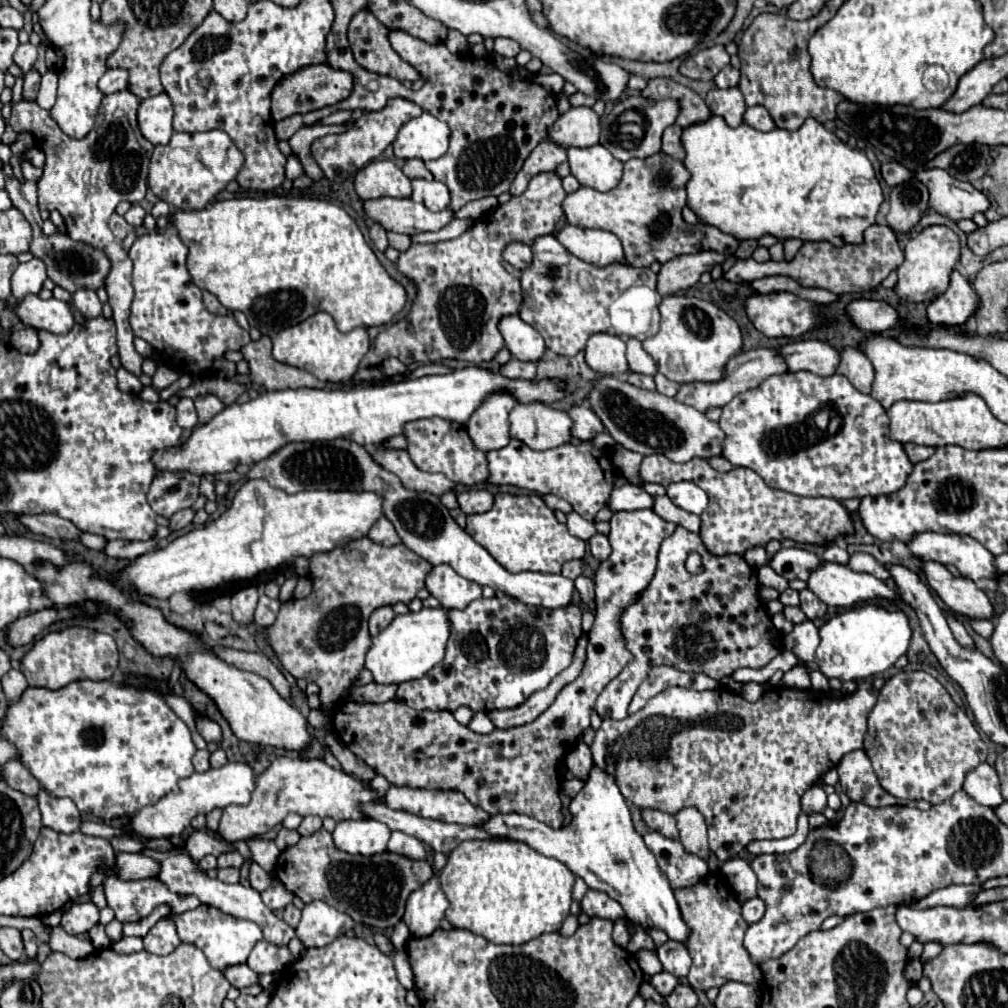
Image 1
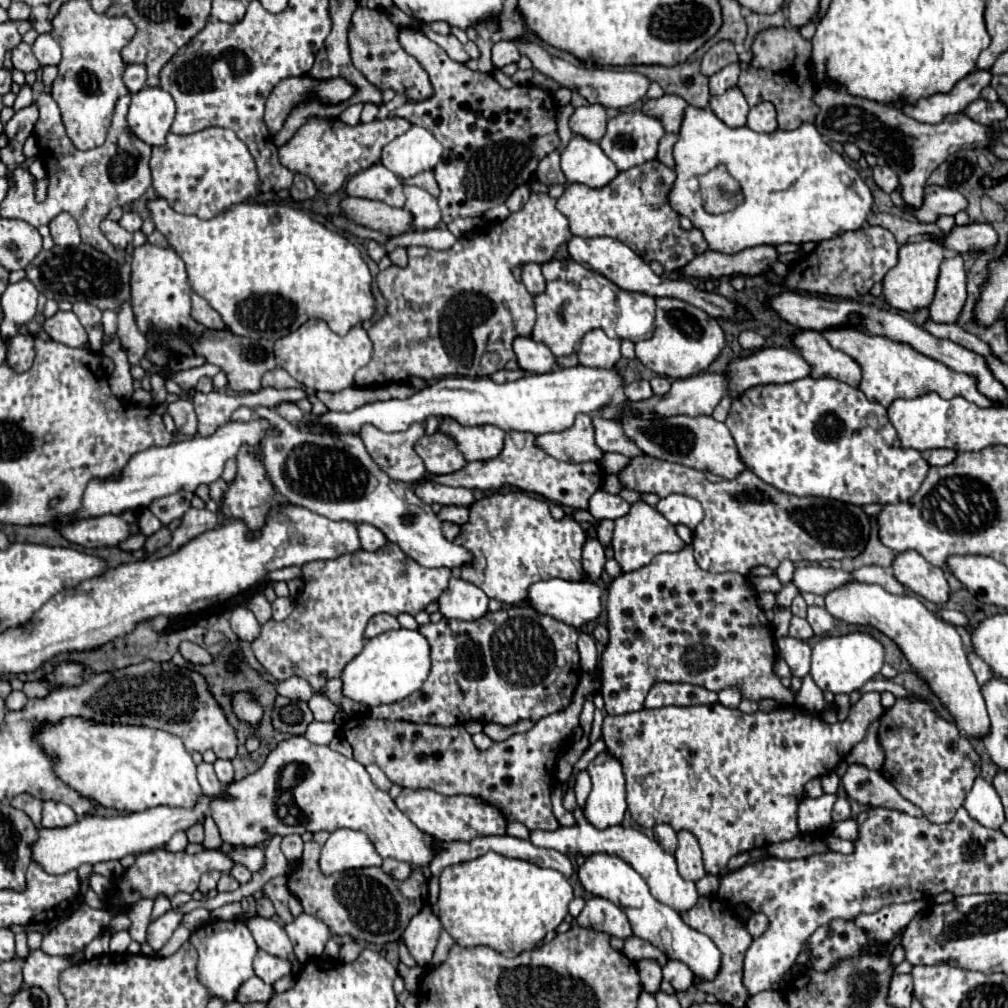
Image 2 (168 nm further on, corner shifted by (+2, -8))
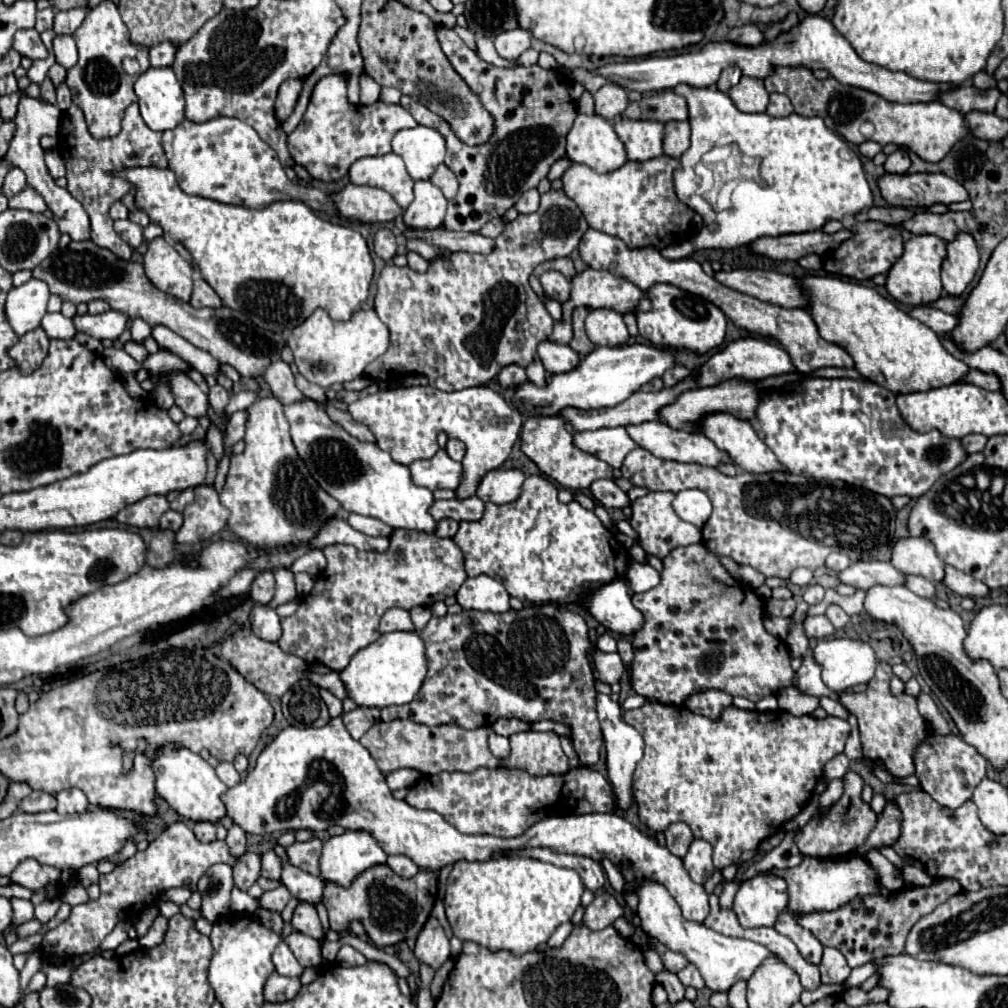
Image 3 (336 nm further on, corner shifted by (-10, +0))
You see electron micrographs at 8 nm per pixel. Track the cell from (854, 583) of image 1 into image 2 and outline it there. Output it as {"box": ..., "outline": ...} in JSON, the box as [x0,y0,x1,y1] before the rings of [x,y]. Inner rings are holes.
{"box":[825,582,989,740],"outline":[[[851,582],[835,592],[829,592],[825,596],[825,608],[831,612],[831,616],[845,620],[847,624],[873,626],[875,630],[891,638],[899,646],[907,662],[913,666],[915,674],[931,688],[931,692],[955,718],[955,726],[959,728],[959,734],[963,738],[983,740],[989,734],[989,714],[985,710],[981,686],[967,660],[961,636],[957,634],[955,626],[939,620],[935,612],[931,612],[921,602],[921,598],[895,596],[877,584]]]}

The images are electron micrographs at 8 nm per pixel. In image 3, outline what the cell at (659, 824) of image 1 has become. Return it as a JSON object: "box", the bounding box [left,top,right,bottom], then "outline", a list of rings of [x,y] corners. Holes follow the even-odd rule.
{"box":[665,822,693,858],"outline":[[[675,822],[665,830],[665,840],[667,840],[667,848],[675,856],[683,858],[689,850],[689,844],[693,842],[693,834],[691,834],[691,828],[685,822]]]}

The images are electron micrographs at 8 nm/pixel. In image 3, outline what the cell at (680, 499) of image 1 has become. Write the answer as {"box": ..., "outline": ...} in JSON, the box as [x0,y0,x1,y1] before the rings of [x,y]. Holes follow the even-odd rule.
{"box":[673,488,711,528],"outline":[[[697,488],[677,492],[675,500],[673,500],[673,508],[679,514],[679,518],[683,518],[683,520],[687,520],[699,528],[711,516],[711,500],[705,492],[697,490]]]}

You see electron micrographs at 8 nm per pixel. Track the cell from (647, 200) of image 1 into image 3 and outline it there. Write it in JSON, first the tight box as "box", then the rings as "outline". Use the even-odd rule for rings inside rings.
{"box":[563,156,693,250],"outline":[[[659,156],[647,162],[627,162],[615,172],[597,174],[585,164],[573,164],[563,174],[563,192],[575,200],[591,228],[621,238],[627,246],[655,246],[663,250],[673,242],[687,240],[693,210],[683,204],[673,188],[673,172],[679,162]]]}

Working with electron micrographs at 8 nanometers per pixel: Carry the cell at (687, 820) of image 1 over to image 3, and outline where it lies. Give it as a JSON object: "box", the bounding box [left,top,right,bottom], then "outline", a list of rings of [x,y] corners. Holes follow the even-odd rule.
{"box":[683,838,715,882],"outline":[[[695,838],[689,846],[689,852],[687,856],[683,858],[685,862],[685,868],[689,870],[691,878],[695,882],[705,882],[711,878],[715,866],[711,862],[711,844],[707,840],[701,840],[701,838]]]}

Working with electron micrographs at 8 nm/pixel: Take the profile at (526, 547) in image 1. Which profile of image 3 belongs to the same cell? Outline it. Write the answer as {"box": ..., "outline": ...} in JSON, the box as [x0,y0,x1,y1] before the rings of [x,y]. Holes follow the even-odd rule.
{"box":[453,476,629,606],"outline":[[[529,476],[523,482],[523,492],[517,500],[509,504],[485,504],[485,514],[477,522],[461,522],[457,534],[453,536],[455,544],[465,554],[465,572],[467,576],[487,574],[503,582],[505,590],[519,598],[537,604],[557,604],[557,606],[571,606],[577,602],[579,594],[585,590],[593,590],[595,586],[607,584],[617,576],[623,578],[629,554],[617,542],[615,534],[609,532],[599,518],[585,510],[577,500],[569,504],[561,504],[557,500],[557,488],[543,476]]]}

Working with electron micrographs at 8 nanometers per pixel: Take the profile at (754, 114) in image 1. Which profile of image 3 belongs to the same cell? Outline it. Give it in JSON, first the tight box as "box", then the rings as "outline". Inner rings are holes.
{"box":[765,92,793,118],"outline":[[[773,92],[771,98],[769,98],[769,106],[767,106],[765,114],[773,116],[773,118],[783,118],[783,116],[793,114],[793,106],[791,106],[791,102],[789,102],[789,98],[785,94]]]}

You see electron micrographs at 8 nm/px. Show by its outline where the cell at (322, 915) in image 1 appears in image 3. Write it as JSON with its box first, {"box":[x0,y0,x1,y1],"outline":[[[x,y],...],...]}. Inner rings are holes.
{"box":[291,904,325,940],"outline":[[[301,904],[301,906],[297,906],[291,924],[293,924],[295,930],[301,930],[303,934],[307,934],[307,936],[311,936],[311,938],[315,938],[315,940],[323,940],[323,938],[325,938],[323,924],[321,924],[321,920],[319,920],[319,916],[317,916],[315,906],[311,906],[311,904]]]}

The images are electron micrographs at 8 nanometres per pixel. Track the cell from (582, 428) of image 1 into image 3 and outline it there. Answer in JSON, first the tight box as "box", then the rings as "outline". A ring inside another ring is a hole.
{"box":[625,420,729,466],"outline":[[[661,420],[643,422],[643,424],[629,424],[625,430],[631,436],[631,440],[635,440],[637,446],[653,452],[655,456],[659,456],[663,460],[697,462],[697,464],[705,464],[705,466],[717,466],[719,462],[729,462],[729,456],[723,450],[719,450],[711,440],[707,440],[703,434],[691,434],[685,430],[675,430]]]}

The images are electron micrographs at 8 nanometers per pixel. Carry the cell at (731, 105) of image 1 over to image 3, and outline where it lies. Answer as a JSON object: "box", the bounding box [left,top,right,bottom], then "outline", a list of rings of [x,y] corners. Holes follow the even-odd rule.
{"box":[729,76,769,112],"outline":[[[741,76],[739,84],[729,90],[729,98],[741,112],[765,112],[769,94],[763,86],[761,78],[751,78],[751,76]]]}

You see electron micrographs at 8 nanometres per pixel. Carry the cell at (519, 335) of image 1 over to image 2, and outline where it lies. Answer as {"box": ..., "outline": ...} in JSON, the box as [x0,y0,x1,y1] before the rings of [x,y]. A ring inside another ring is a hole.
{"box":[515,338,555,374],"outline":[[[517,338],[515,344],[515,354],[517,354],[517,362],[519,368],[533,372],[533,374],[545,374],[551,372],[555,368],[555,356],[551,354],[551,350],[545,344],[539,344],[531,338]]]}

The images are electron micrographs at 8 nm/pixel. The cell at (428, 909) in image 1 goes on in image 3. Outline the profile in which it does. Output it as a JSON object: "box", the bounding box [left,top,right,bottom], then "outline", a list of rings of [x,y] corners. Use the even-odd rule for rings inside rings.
{"box":[415,916,449,970],"outline":[[[431,916],[425,922],[423,930],[419,932],[415,944],[415,956],[419,962],[429,964],[435,970],[449,958],[449,938],[437,918]]]}

